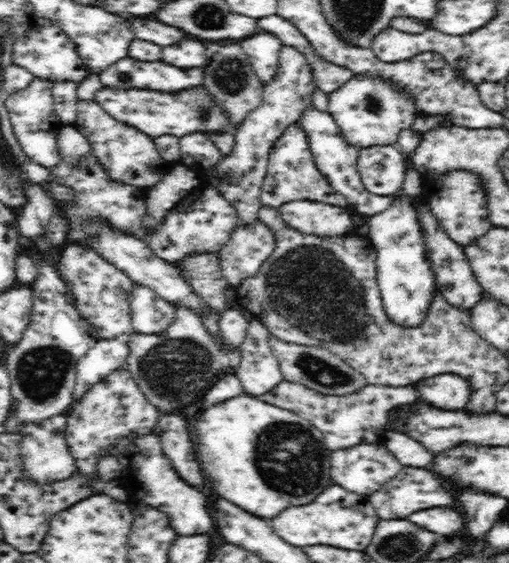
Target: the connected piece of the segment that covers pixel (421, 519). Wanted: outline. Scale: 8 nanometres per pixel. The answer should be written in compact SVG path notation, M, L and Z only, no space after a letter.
M454 507L424 509L424 511L418 511L418 513L412 513L408 519L412 523L426 527L428 531L444 535L444 537L452 537L452 535L456 535L464 529L464 519Z

